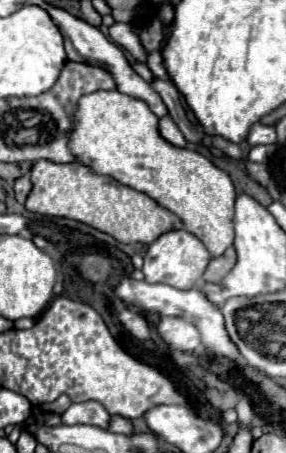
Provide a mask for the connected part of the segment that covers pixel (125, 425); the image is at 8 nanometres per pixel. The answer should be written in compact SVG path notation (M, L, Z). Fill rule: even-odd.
M112 415L112 421L110 421L108 431L114 431L114 433L126 433L126 435L128 435L128 433L132 433L132 423L130 423L130 419Z

